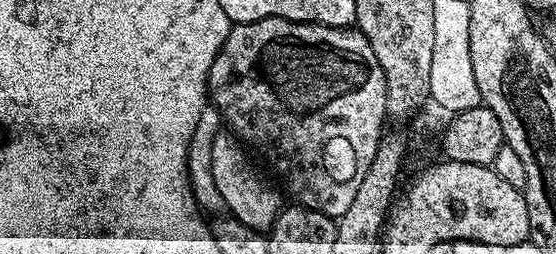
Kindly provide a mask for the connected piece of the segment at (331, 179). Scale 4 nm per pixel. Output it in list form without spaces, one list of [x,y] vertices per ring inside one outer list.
[[[261,19],[251,23],[235,23],[231,26],[220,53],[216,53],[216,61],[212,61],[206,90],[209,102],[219,111],[223,124],[247,148],[255,147],[282,174],[287,189],[298,198],[295,200],[301,206],[337,217],[344,213],[344,209],[348,209],[348,205],[352,205],[352,200],[360,189],[360,181],[364,181],[364,173],[368,173],[372,157],[376,157],[378,142],[384,134],[382,126],[388,123],[384,69],[380,69],[380,61],[376,61],[376,53],[372,53],[372,45],[368,45],[368,37],[364,37],[361,31],[349,27],[325,27],[319,23],[294,23],[290,19]]]

